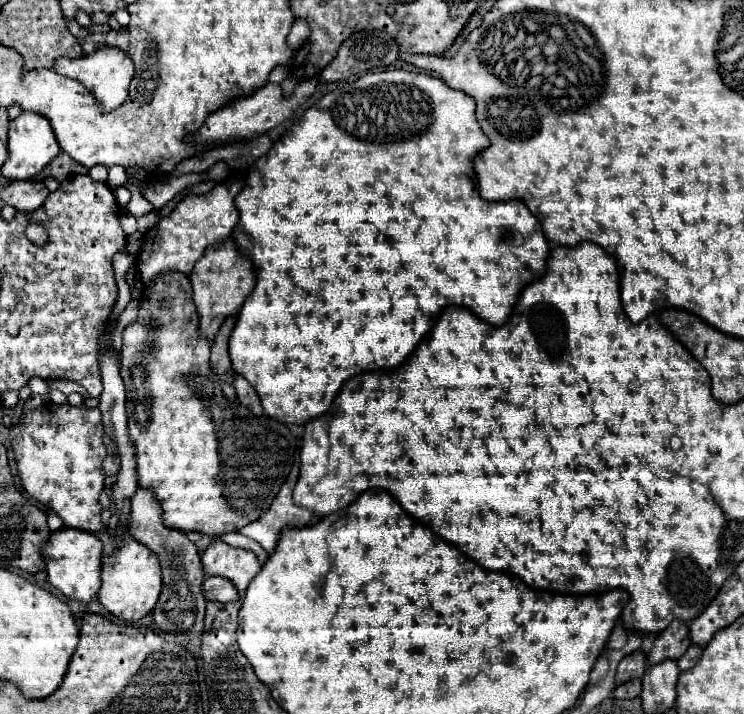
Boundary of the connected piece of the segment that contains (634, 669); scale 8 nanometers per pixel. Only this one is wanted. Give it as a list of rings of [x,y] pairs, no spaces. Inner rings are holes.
[[[637,650],[637,652],[625,656],[625,660],[619,662],[617,684],[633,680],[633,678],[641,678],[645,670],[647,670],[647,654],[643,650]]]

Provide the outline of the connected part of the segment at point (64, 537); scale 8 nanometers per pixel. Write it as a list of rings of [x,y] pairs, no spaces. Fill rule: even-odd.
[[[63,528],[53,532],[43,548],[43,556],[47,562],[47,580],[67,598],[79,602],[95,600],[101,588],[101,550],[101,540],[91,532],[75,528]]]

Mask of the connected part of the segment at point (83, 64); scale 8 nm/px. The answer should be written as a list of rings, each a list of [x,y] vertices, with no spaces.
[[[101,48],[93,54],[87,54],[83,58],[75,58],[75,60],[61,58],[55,62],[53,70],[61,76],[67,76],[67,78],[73,78],[73,80],[85,84],[85,88],[89,88],[89,92],[95,96],[101,112],[115,110],[119,104],[123,104],[123,100],[127,98],[127,92],[129,92],[131,78],[133,78],[131,58],[117,48]]]

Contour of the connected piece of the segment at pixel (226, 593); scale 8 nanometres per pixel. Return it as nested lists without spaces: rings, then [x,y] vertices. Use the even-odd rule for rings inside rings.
[[[219,576],[205,578],[203,592],[205,592],[207,600],[217,600],[217,602],[235,602],[241,598],[237,588],[233,588],[233,584],[229,584],[229,580],[221,580]]]

